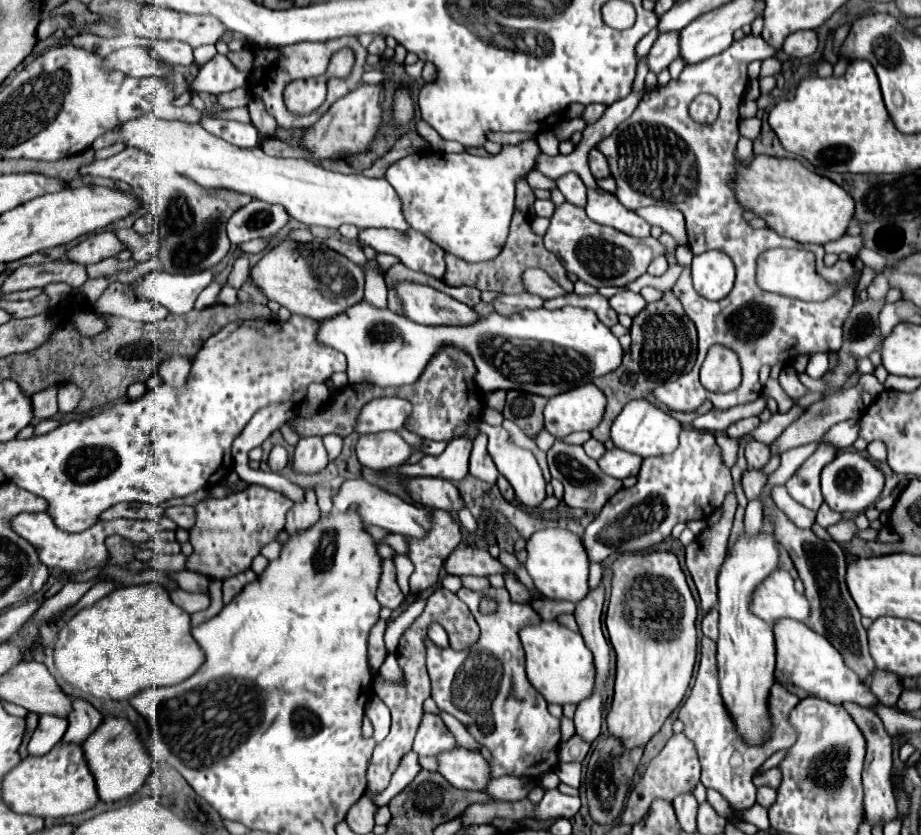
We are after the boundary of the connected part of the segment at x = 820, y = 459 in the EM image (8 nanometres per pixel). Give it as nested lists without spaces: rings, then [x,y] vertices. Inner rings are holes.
[[[830,445],[818,447],[804,463],[802,467],[788,479],[786,489],[792,495],[794,501],[800,505],[818,511],[822,505],[822,493],[820,493],[820,471],[826,463],[830,463],[836,455],[836,449]]]

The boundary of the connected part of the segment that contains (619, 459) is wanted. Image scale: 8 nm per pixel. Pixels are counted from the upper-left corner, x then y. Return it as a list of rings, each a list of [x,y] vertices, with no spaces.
[[[614,447],[612,451],[606,451],[598,459],[598,465],[606,475],[616,477],[616,479],[624,479],[630,475],[638,475],[642,459],[638,455],[630,455],[626,451],[620,451]]]

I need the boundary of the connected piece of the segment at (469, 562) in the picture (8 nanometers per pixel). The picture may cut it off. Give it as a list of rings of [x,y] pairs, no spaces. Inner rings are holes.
[[[458,547],[446,561],[446,571],[452,575],[506,575],[506,569],[488,551],[476,547]]]

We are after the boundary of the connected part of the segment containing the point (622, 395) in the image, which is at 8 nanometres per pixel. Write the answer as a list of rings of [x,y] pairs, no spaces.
[[[672,289],[664,291],[660,301],[648,303],[644,311],[640,311],[640,315],[634,317],[632,345],[624,353],[620,367],[592,381],[606,395],[604,419],[592,431],[592,437],[606,443],[610,439],[610,425],[616,419],[616,415],[622,411],[622,407],[634,399],[648,399],[648,393],[662,381],[688,373],[696,363],[696,353],[698,353],[698,337],[696,337],[696,327],[692,319],[686,315],[674,291]]]

